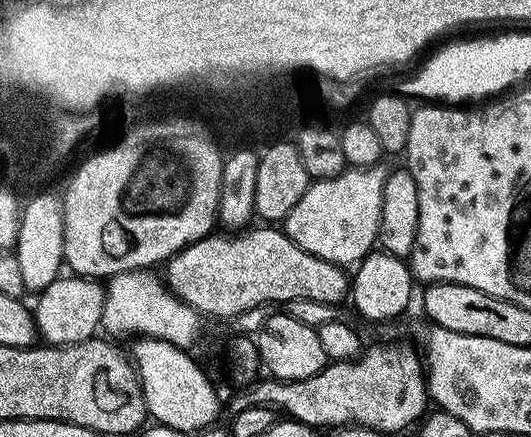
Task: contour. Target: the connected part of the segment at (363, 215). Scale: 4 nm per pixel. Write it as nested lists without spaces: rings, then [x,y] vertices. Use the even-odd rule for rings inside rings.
[[[348,168],[335,178],[312,180],[305,195],[289,211],[285,232],[306,253],[332,261],[334,265],[354,266],[376,248],[383,207],[383,188],[388,174],[382,168]]]

